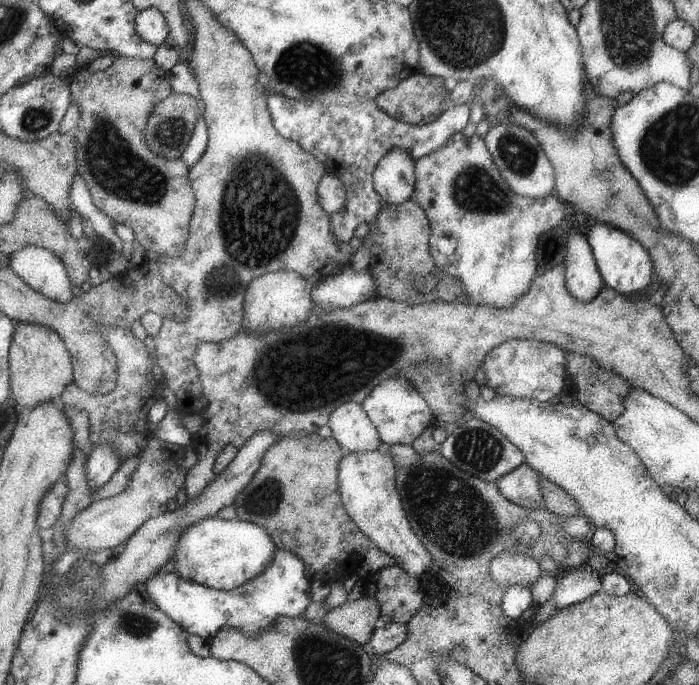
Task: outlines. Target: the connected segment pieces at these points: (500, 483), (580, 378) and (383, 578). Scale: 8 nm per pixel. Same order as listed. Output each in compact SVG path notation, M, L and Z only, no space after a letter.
M525 462L498 476L493 482L508 501L523 508L535 508L541 505L538 477L539 474Z
M566 352L566 371L575 384L579 404L599 413L606 421L613 422L622 411L622 398L629 383L612 371L607 371L589 357Z
M397 564L379 569L375 596L383 600L381 625L407 622L422 607L425 592L421 592L419 586L411 582L407 573Z

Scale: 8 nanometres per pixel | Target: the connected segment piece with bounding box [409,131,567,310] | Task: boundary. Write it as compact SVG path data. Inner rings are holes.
M461 131L454 132L442 145L434 148L433 151L429 152L429 154L419 157L414 162L414 187L409 199L411 199L415 204L418 204L427 217L430 228L428 249L433 257L434 265L437 266L438 269L443 270L443 272L447 273L450 277L456 278L458 282L461 283L464 295L466 296L465 304L471 303L472 305L492 306L498 308L498 310L507 307L511 308L523 293L528 293L530 291L530 284L533 282L535 278L535 270L537 270L535 250L537 250L539 240L542 239L544 232L551 232L551 228L557 228L559 224L563 224L563 220L567 220L567 204L563 204L563 200L557 200L550 194L544 196L541 200L535 200L514 193L508 187L506 180L500 175L499 169L492 160L490 152L486 147L485 138L481 138L475 134L465 137ZM445 236L447 236L447 238L449 238L449 236L455 238L456 245L451 252L440 254L436 247L436 242L437 239L445 238Z

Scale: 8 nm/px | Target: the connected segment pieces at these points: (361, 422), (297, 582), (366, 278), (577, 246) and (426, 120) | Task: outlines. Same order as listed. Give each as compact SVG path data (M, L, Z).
M347 401L338 406L326 425L331 430L333 440L345 453L372 451L381 442L378 429L361 404L355 401Z
M276 547L269 566L246 583L224 591L183 580L175 571L155 573L144 582L146 593L159 609L188 633L208 641L223 627L254 635L266 629L278 616L299 617L310 603L310 580L302 560Z
M345 266L337 274L322 277L311 289L310 297L320 309L353 307L375 296L374 277L367 270L352 272Z
M579 232L566 236L564 285L578 301L596 300L602 282L588 240Z
M417 71L403 79L397 87L380 93L373 102L377 108L395 120L412 125L428 125L442 115L443 104L447 98L449 96L447 96L447 90L443 88L441 77L424 75Z

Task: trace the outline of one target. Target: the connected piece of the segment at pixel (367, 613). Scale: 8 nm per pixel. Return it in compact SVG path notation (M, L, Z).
M361 595L356 600L345 601L327 611L321 622L333 632L366 644L379 616L379 604L373 596Z

